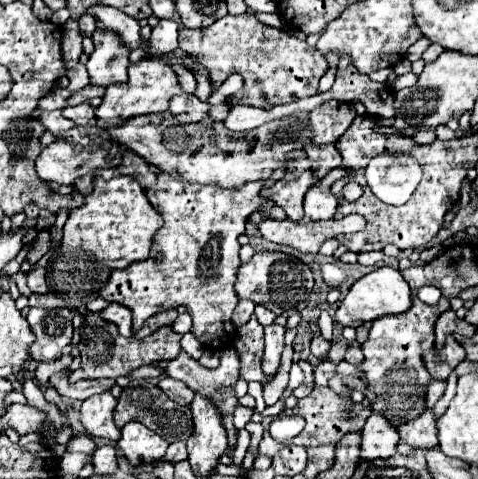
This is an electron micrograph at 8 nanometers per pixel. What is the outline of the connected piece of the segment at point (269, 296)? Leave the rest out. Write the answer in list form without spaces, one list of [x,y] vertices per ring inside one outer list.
[[[261,252],[251,258],[249,264],[239,266],[235,292],[239,298],[247,298],[255,304],[261,304],[275,312],[277,316],[291,316],[307,308],[309,294],[313,290],[313,272],[307,264],[299,262],[295,256],[281,254],[281,252]]]

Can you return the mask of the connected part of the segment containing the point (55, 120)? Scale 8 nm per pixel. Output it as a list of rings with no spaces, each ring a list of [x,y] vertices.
[[[61,110],[41,114],[41,124],[43,124],[49,132],[53,132],[57,138],[59,138],[65,130],[69,130],[69,128],[75,126],[71,120],[65,120],[65,116],[61,114]]]

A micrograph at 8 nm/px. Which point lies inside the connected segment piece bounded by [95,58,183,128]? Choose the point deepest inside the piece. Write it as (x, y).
(152, 83)

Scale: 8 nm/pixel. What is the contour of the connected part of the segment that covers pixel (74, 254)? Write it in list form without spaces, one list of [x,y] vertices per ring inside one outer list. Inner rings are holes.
[[[101,176],[95,178],[95,190],[85,198],[85,206],[73,210],[69,214],[69,220],[63,228],[63,240],[59,244],[57,250],[51,252],[51,258],[47,262],[47,282],[49,282],[49,290],[63,298],[63,300],[71,300],[71,302],[83,302],[83,296],[87,296],[89,300],[93,300],[93,292],[99,292],[103,286],[105,276],[109,274],[109,270],[113,268],[127,268],[133,262],[141,262],[149,256],[153,238],[157,234],[157,230],[163,226],[163,218],[157,214],[157,210],[153,210],[151,202],[145,198],[143,188],[139,186],[139,182],[131,176],[113,176],[111,180],[103,180]],[[85,260],[93,260],[95,270],[97,270],[97,278],[93,280],[93,264],[85,264]]]

